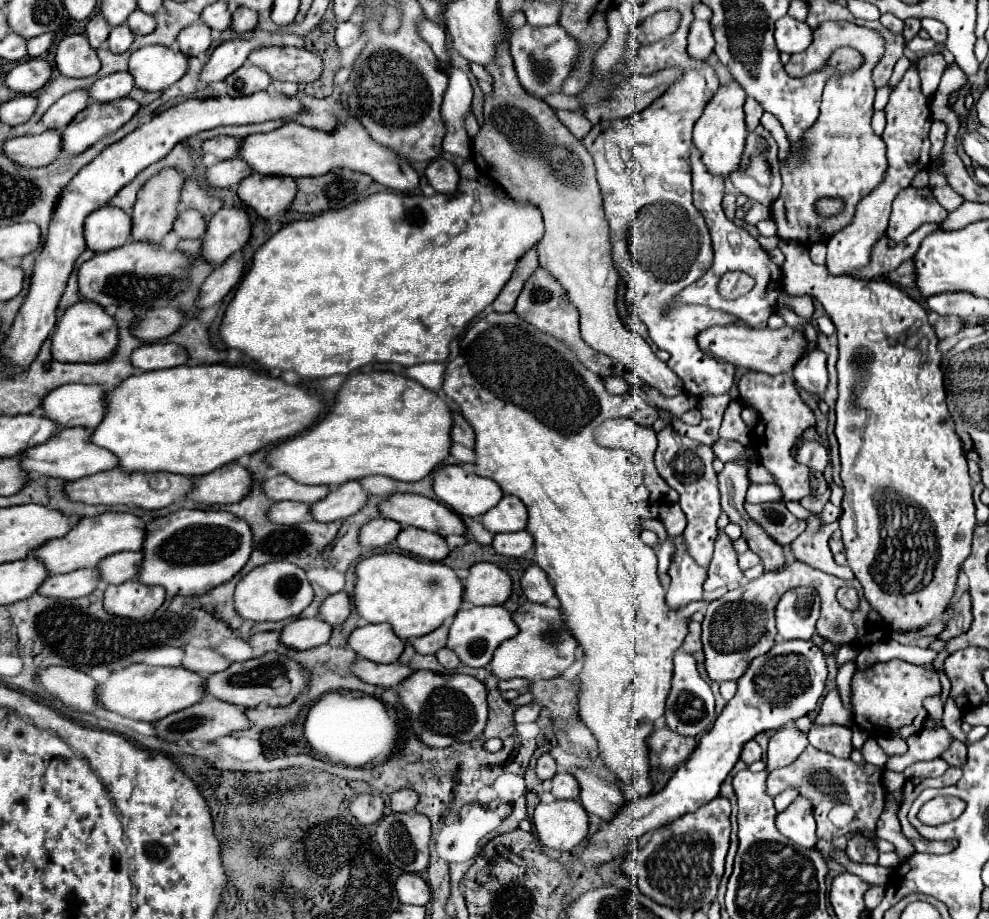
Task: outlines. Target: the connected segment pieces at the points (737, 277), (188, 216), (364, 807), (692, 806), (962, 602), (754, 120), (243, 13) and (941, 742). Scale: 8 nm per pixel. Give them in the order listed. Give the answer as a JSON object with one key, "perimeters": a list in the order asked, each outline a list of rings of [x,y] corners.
{"perimeters":[[[[728,272],[720,278],[718,292],[720,292],[720,296],[724,296],[724,300],[736,300],[736,298],[744,296],[752,286],[754,286],[754,280],[748,274]]],[[[182,210],[172,226],[180,238],[202,238],[206,232],[206,222],[196,210]]],[[[360,794],[352,800],[350,812],[356,816],[360,824],[374,824],[384,814],[384,800],[376,794]]],[[[812,640],[776,642],[768,654],[752,660],[744,676],[738,678],[736,696],[726,704],[722,714],[716,718],[712,730],[700,738],[690,760],[674,772],[674,776],[660,792],[624,804],[624,808],[620,808],[620,812],[612,820],[604,822],[600,830],[592,834],[588,846],[582,848],[578,860],[584,866],[592,868],[602,866],[618,856],[626,856],[628,846],[642,838],[646,832],[666,826],[676,818],[708,804],[712,798],[718,796],[720,784],[738,762],[744,742],[752,740],[760,732],[782,728],[786,722],[792,722],[812,712],[818,704],[818,698],[824,692],[826,676],[828,670],[824,652]]],[[[964,592],[964,596],[958,600],[958,604],[952,606],[952,616],[946,626],[946,630],[938,636],[940,640],[952,640],[954,636],[964,634],[972,624],[972,612],[970,612],[970,596]]],[[[748,98],[746,104],[744,104],[744,110],[746,110],[746,124],[748,124],[748,132],[752,132],[758,124],[760,124],[760,116],[762,116],[762,108],[760,104],[754,100],[754,98]]],[[[236,8],[236,12],[232,14],[232,30],[238,32],[238,34],[254,30],[256,24],[258,24],[258,14],[254,10]]],[[[936,728],[936,730],[920,730],[918,734],[910,736],[908,740],[908,752],[902,756],[890,756],[886,762],[888,770],[902,772],[906,766],[918,760],[936,760],[942,756],[944,750],[950,748],[954,738],[946,728]]]]}

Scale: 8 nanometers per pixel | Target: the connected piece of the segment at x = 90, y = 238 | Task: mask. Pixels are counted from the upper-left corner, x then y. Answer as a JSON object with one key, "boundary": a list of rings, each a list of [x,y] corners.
{"boundary":[[[102,206],[94,210],[84,222],[86,248],[92,252],[108,252],[110,248],[120,248],[130,240],[132,218],[114,206]]]}

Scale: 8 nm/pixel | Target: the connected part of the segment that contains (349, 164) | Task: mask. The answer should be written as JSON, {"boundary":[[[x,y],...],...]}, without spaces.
{"boundary":[[[352,116],[340,120],[338,130],[332,134],[300,126],[298,122],[286,122],[268,134],[246,136],[240,140],[238,158],[242,158],[254,172],[264,176],[322,176],[336,168],[350,168],[372,176],[378,184],[396,192],[412,192],[418,188],[416,170],[406,160],[396,156],[396,152],[376,144],[368,132],[364,132],[364,126]]]}

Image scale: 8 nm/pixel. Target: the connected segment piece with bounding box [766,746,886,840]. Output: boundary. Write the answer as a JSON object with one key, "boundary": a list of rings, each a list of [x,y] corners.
{"boundary":[[[808,746],[790,766],[768,774],[768,796],[774,798],[776,794],[780,794],[780,790],[788,788],[798,790],[798,796],[804,796],[812,802],[820,840],[834,840],[856,832],[874,832],[886,800],[886,790],[882,786],[882,768],[872,764],[860,766],[852,760],[836,758],[812,746]]]}

